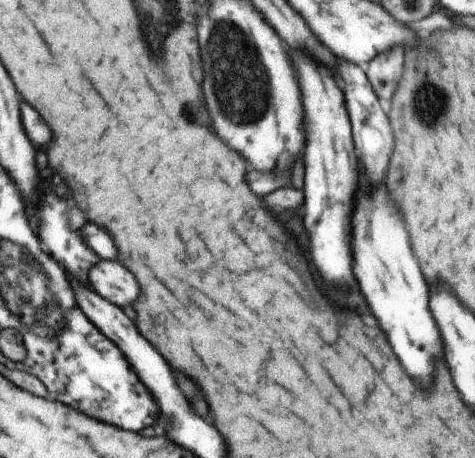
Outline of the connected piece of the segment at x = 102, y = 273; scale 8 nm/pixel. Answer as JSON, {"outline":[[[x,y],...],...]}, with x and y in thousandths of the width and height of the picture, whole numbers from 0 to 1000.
{"outline":[[[208,568],[185,587],[185,618],[215,651],[255,675],[276,666],[293,644],[284,605],[246,570]]]}

